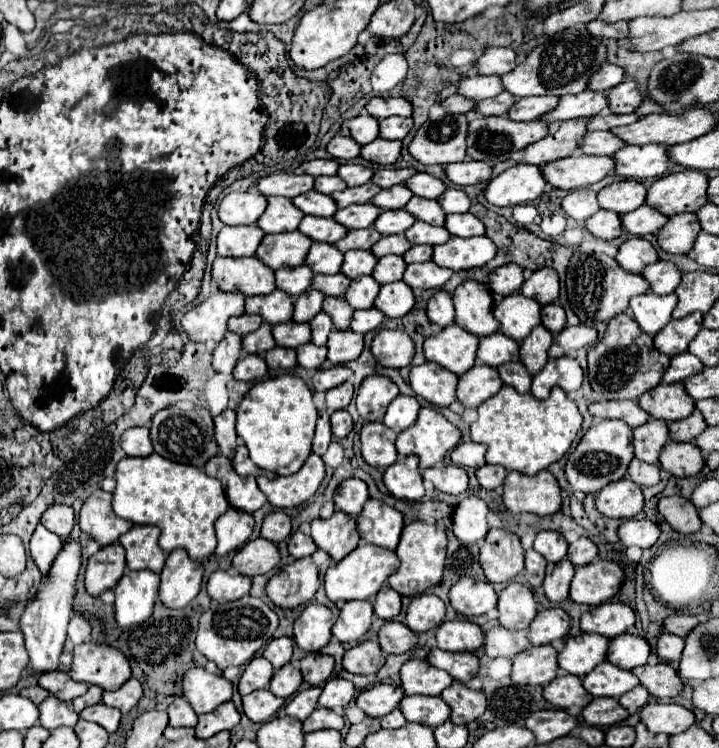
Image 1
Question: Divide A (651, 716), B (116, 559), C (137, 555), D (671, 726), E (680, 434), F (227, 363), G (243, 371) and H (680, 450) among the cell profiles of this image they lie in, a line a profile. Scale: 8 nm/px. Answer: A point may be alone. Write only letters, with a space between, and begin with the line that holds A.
A D
B
C
E
F
G
H

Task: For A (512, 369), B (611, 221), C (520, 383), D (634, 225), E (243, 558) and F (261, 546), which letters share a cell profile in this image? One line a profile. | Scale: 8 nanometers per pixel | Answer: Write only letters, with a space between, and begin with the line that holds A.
A C
B
D
E F

